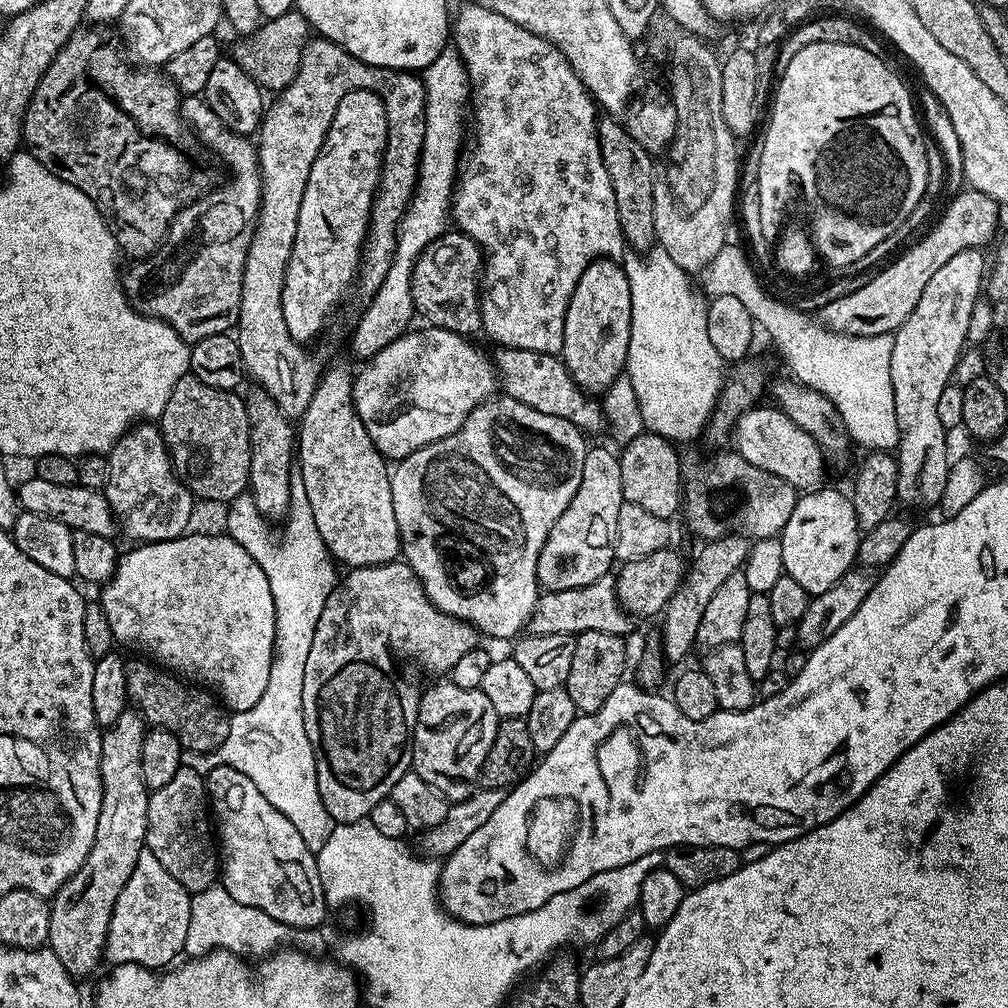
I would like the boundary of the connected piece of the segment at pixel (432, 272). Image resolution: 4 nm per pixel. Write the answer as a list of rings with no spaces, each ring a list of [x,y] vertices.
[[[449,230],[444,235],[439,236],[434,242],[430,242],[430,246],[426,246],[426,250],[422,250],[422,254],[418,258],[418,262],[412,271],[412,307],[417,313],[420,312],[428,319],[427,323],[433,328],[441,328],[442,330],[450,330],[457,332],[460,336],[467,336],[469,338],[475,337],[475,332],[478,333],[482,328],[482,314],[480,313],[480,289],[482,287],[482,253],[480,246],[476,244],[465,232],[459,230]]]

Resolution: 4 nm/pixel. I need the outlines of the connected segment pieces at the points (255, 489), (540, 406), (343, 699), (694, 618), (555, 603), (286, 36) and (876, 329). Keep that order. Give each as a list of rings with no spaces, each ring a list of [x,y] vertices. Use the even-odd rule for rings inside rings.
[[[254,388],[245,397],[248,429],[250,430],[249,491],[257,510],[267,519],[283,517],[289,506],[291,478],[296,456],[296,430],[276,401],[261,388]]]
[[[503,346],[495,350],[497,352],[494,352],[494,363],[502,381],[503,391],[507,395],[534,410],[542,410],[542,414],[554,414],[554,418],[566,418],[585,434],[591,434],[600,427],[605,427],[606,417],[601,401],[578,387],[559,355]]]
[[[397,558],[390,561],[389,564],[375,564],[374,566],[366,566],[365,568],[354,568],[347,573],[349,576],[343,577],[342,583],[337,587],[330,595],[326,598],[326,606],[322,606],[322,618],[318,618],[318,626],[314,630],[314,643],[310,645],[310,655],[306,657],[306,674],[302,677],[302,718],[304,719],[304,725],[306,726],[306,734],[310,738],[310,746],[314,750],[316,755],[316,773],[318,774],[318,790],[322,794],[322,802],[326,806],[326,810],[330,814],[330,818],[336,824],[353,824],[359,820],[366,820],[368,815],[374,810],[374,806],[380,800],[387,800],[391,797],[392,788],[398,782],[398,778],[402,778],[402,774],[406,774],[412,766],[412,731],[416,725],[416,719],[418,718],[418,710],[420,709],[420,697],[421,693],[416,692],[416,688],[403,676],[402,673],[396,672],[396,656],[392,653],[392,640],[396,640],[399,636],[404,636],[404,640],[408,643],[408,648],[412,652],[416,652],[416,656],[429,668],[432,672],[444,672],[444,674],[451,673],[454,662],[458,662],[458,658],[462,658],[462,654],[466,654],[471,648],[477,647],[478,644],[478,633],[472,625],[466,623],[465,620],[455,620],[452,616],[448,616],[445,612],[439,612],[437,608],[430,602],[430,598],[424,592],[424,584],[422,581],[414,574],[414,570],[407,564],[403,559]]]
[[[733,534],[705,543],[703,547],[704,549],[690,560],[684,579],[681,580],[674,595],[668,599],[668,604],[662,613],[662,621],[664,620],[662,652],[669,661],[684,660],[688,656],[688,651],[696,648],[698,625],[702,622],[702,614],[706,611],[710,598],[722,586],[722,582],[730,578],[730,574],[743,569],[750,544],[743,535]]]
[[[609,574],[590,582],[590,586],[578,586],[574,590],[544,592],[537,600],[527,631],[533,636],[542,634],[566,634],[577,637],[586,630],[602,630],[602,634],[627,637],[634,624],[633,617],[620,605],[616,593],[616,577]]]
[[[295,10],[282,14],[282,18],[264,20],[254,34],[245,35],[233,46],[231,59],[235,60],[254,83],[261,89],[279,90],[284,88],[294,78],[300,65],[300,56],[304,53],[304,45],[309,39],[310,29],[301,12]]]
[[[963,190],[953,195],[945,206],[940,221],[917,242],[908,248],[893,264],[888,264],[880,273],[872,274],[866,286],[854,290],[836,300],[830,300],[819,309],[819,323],[832,332],[840,332],[843,336],[877,336],[878,334],[894,334],[910,318],[914,306],[918,306],[918,298],[922,298],[922,290],[926,290],[930,278],[954,258],[954,254],[962,254],[969,250],[980,250],[992,240],[996,227],[1000,224],[1001,205],[985,193]]]

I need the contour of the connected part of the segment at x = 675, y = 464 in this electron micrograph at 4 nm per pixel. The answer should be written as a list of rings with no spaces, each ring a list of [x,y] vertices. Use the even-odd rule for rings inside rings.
[[[643,431],[638,438],[623,445],[619,453],[620,469],[622,470],[622,494],[627,503],[642,506],[650,514],[658,514],[658,518],[671,521],[672,515],[682,508],[682,459],[676,453],[677,445],[673,441],[658,435],[656,432]]]

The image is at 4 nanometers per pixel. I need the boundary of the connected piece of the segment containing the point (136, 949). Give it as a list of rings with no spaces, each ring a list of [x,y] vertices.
[[[150,851],[138,854],[134,874],[122,886],[118,902],[114,902],[114,914],[110,918],[110,930],[106,938],[104,954],[109,965],[140,964],[153,970],[171,965],[177,955],[183,953],[186,929],[190,927],[190,902],[192,897],[154,858]]]

